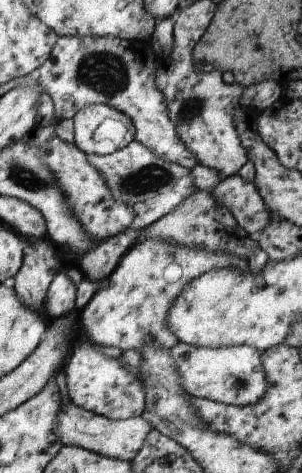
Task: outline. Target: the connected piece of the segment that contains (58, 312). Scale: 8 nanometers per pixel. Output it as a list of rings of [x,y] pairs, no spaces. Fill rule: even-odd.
[[[63,272],[57,274],[48,287],[44,309],[54,320],[65,318],[75,310],[76,287]]]

